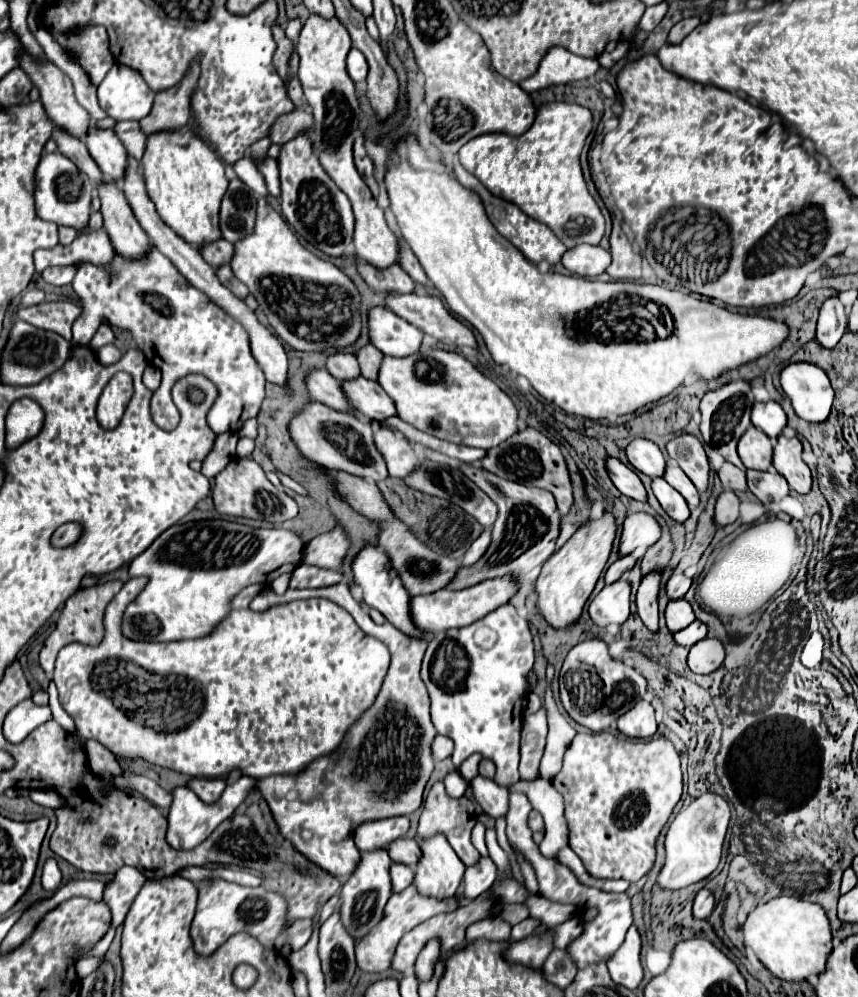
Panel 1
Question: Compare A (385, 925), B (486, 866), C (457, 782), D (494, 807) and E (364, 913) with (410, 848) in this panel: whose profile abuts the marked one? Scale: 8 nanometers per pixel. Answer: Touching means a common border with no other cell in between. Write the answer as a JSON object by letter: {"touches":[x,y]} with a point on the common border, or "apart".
{"A":"apart","B":"apart","C":"apart","D":"apart","E":{"touches":[389,855]}}

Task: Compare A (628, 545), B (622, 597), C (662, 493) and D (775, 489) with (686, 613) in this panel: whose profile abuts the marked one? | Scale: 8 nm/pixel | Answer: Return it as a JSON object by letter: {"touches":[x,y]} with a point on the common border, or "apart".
{"A":"apart","B":"apart","C":"apart","D":"apart"}

